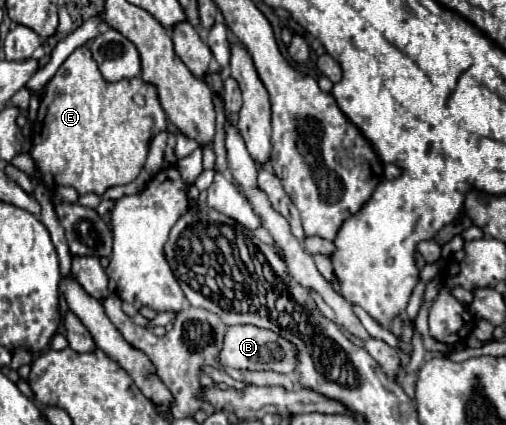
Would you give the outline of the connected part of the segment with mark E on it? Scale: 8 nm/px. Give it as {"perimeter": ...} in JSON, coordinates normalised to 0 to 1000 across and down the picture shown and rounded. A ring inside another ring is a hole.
{"perimeter":[[[164,106],[132,134],[132,144],[113,162],[109,181],[89,200],[69,294],[73,313],[57,360],[69,379],[77,431],[85,431],[93,445],[144,440],[156,459],[188,454],[200,464],[215,440],[251,435],[275,412],[294,355],[294,332],[306,322],[306,313],[326,308],[330,275],[314,242],[306,200],[287,195],[279,181],[239,186],[231,195],[208,191],[180,134],[180,120]]]}

